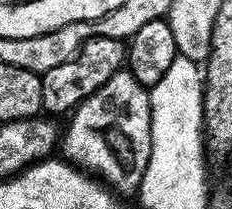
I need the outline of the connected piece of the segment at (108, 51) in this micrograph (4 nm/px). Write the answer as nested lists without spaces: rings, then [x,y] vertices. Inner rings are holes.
[[[99,35],[95,39],[87,40],[79,48],[78,55],[61,65],[53,65],[53,69],[42,72],[43,111],[51,117],[63,114],[66,116],[68,113],[74,112],[83,100],[88,99],[97,89],[101,89],[101,85],[105,85],[105,81],[109,81],[117,72],[124,70],[126,61],[127,47],[124,40],[110,39],[108,35]]]

